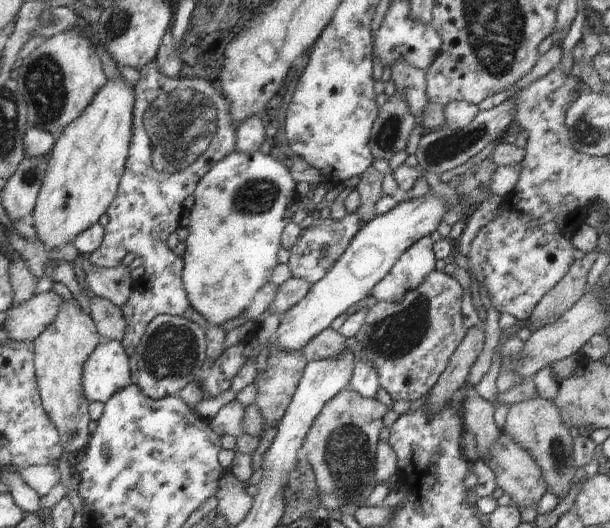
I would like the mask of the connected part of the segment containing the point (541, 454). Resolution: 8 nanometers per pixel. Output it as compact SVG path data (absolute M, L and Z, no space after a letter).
M536 397L512 404L502 432L536 461L547 484L547 491L552 492L558 500L564 500L575 484L577 467L572 460L573 437L552 400Z

